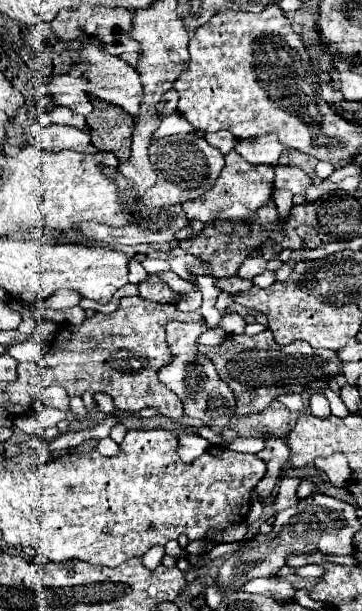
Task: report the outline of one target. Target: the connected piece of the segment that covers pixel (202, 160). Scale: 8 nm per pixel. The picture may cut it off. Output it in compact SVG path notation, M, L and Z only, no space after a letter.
M169 135L169 137L163 137L163 139L157 139L151 143L151 149L149 149L149 157L151 157L151 163L153 163L153 169L157 173L157 181L153 187L149 187L143 195L143 205L147 207L169 207L169 205L175 205L175 203L185 203L189 199L195 199L199 195L203 195L207 191L207 185L213 185L217 175L221 173L223 169L223 155L219 149L215 149L213 145L209 145L203 137L197 137L197 135Z

